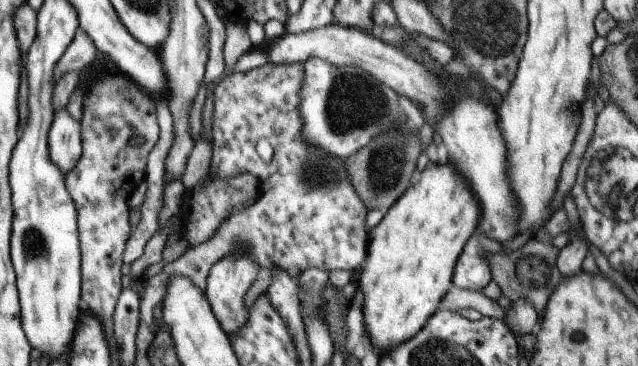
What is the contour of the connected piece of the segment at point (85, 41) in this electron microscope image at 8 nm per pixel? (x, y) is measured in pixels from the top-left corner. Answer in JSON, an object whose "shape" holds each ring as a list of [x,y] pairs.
{"shape":[[[79,29],[73,42],[56,63],[53,81],[57,82],[68,72],[80,73],[80,71],[86,70],[96,60],[96,51],[97,49],[89,36],[85,34],[84,30]]]}

